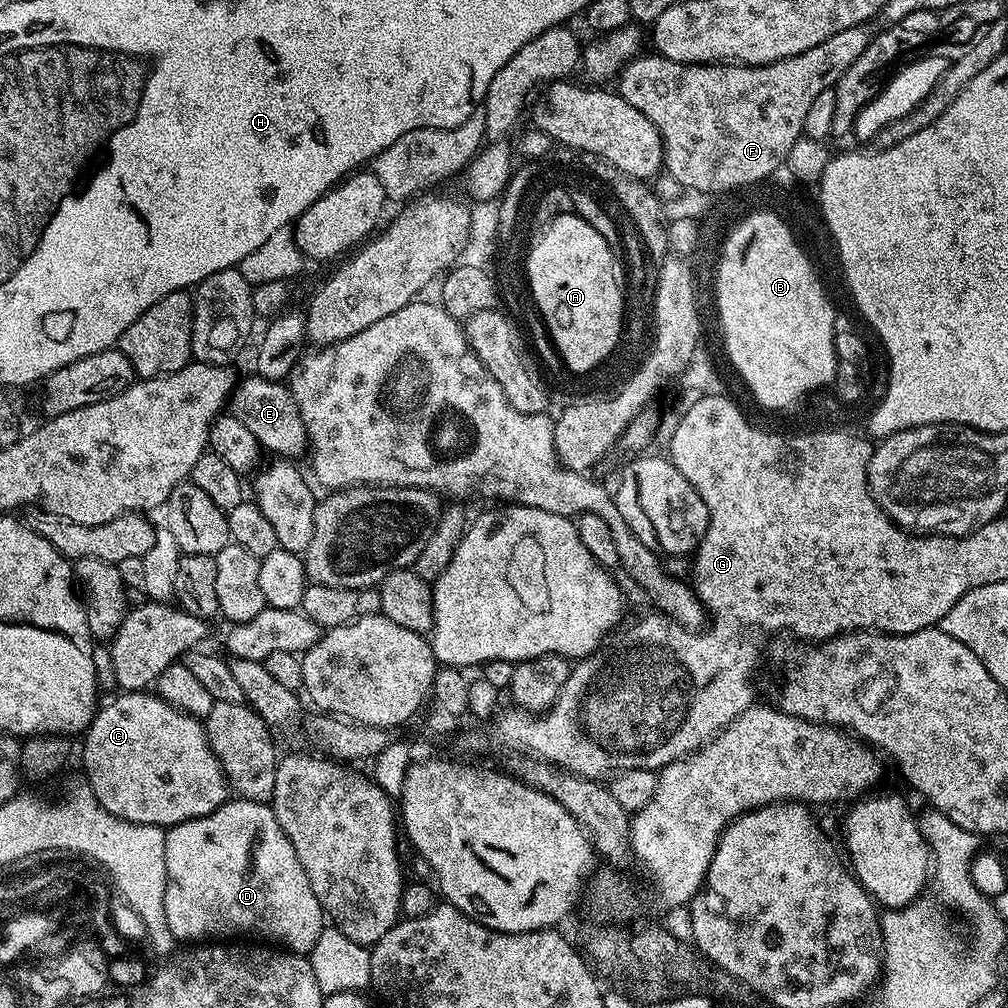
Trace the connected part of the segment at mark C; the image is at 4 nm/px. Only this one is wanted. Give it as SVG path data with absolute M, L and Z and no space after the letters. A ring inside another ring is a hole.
M125 691L105 708L103 705L82 739L84 772L88 775L86 783L103 808L120 820L171 826L202 818L221 808L229 799L228 780L210 746L203 723L175 704L167 704L151 691Z

